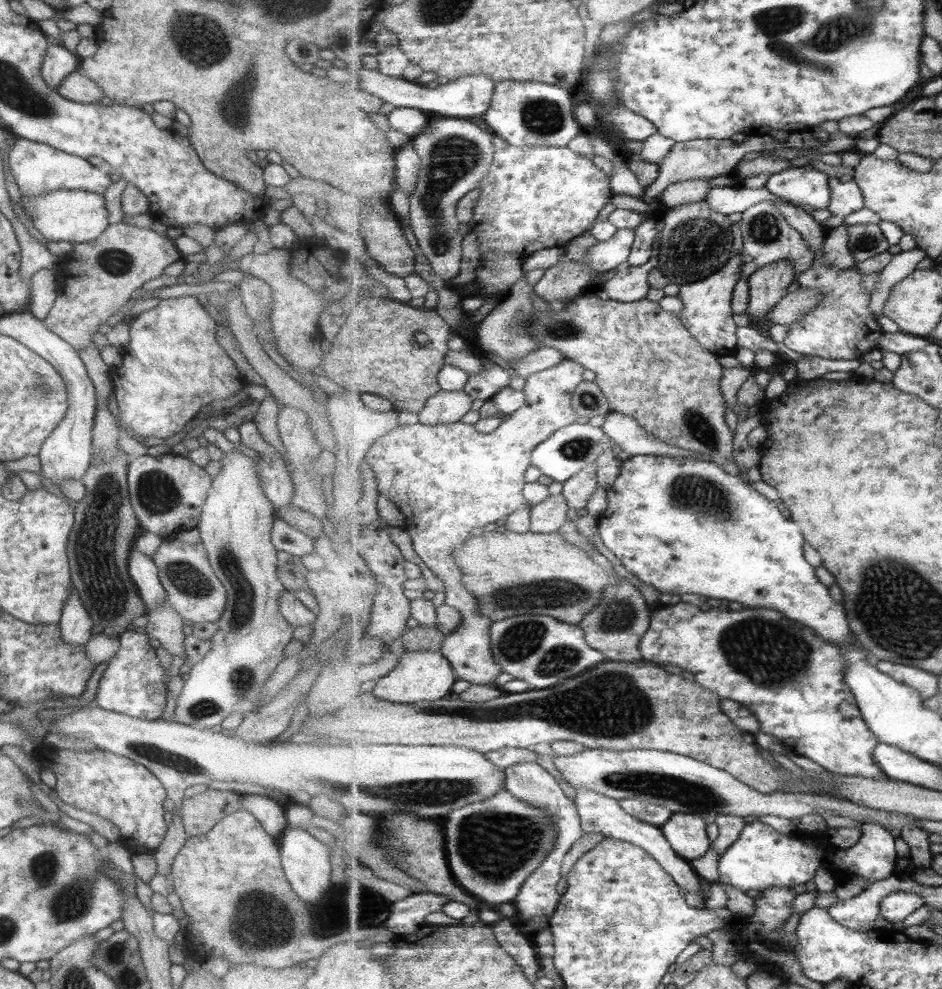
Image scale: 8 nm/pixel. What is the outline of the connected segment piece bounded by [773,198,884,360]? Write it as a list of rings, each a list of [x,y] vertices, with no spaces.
[[[781,199],[773,201],[789,225],[797,229],[808,241],[814,252],[813,266],[797,275],[796,281],[803,288],[818,288],[826,294],[822,301],[808,312],[799,322],[788,327],[784,344],[806,356],[819,356],[830,360],[856,360],[878,348],[878,342],[884,330],[877,322],[876,314],[871,310],[872,296],[863,288],[861,272],[854,267],[836,269],[826,263],[824,253],[826,238],[829,233],[823,223],[819,224],[811,214],[807,214],[795,205]]]

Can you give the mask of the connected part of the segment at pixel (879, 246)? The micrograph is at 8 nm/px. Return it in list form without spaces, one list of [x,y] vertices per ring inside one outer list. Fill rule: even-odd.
[[[877,224],[848,227],[850,232],[850,249],[858,262],[879,256],[891,248],[888,238]]]

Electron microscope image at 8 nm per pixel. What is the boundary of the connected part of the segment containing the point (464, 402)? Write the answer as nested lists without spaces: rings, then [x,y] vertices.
[[[441,390],[428,400],[420,412],[420,422],[431,426],[459,422],[467,412],[471,412],[473,399],[464,390],[453,392]]]

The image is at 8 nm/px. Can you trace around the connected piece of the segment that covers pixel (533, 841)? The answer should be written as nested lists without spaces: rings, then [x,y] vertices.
[[[507,789],[500,790],[496,795],[490,799],[467,805],[463,808],[455,810],[447,818],[445,818],[445,832],[446,832],[446,852],[449,861],[449,866],[452,868],[453,877],[459,884],[471,895],[473,895],[480,902],[485,904],[503,904],[506,902],[513,902],[517,895],[520,894],[521,889],[524,887],[527,879],[547,860],[547,857],[555,850],[557,843],[558,828],[554,825],[554,816],[548,813],[545,809],[531,804],[526,800],[518,799],[513,793]]]

